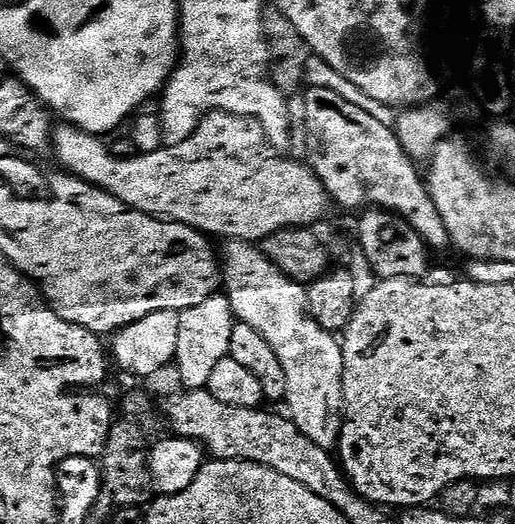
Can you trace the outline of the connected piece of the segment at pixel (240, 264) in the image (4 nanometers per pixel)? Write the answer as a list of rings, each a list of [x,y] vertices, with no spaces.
[[[228,241],[221,250],[221,286],[229,295],[231,311],[238,321],[249,324],[256,332],[265,336],[269,348],[281,360],[281,369],[285,372],[286,413],[293,424],[321,448],[334,451],[339,444],[339,434],[343,431],[345,407],[343,404],[343,348],[340,339],[334,333],[321,328],[311,319],[307,311],[307,291],[298,282],[285,277],[268,258],[264,258],[262,249],[249,242]]]

